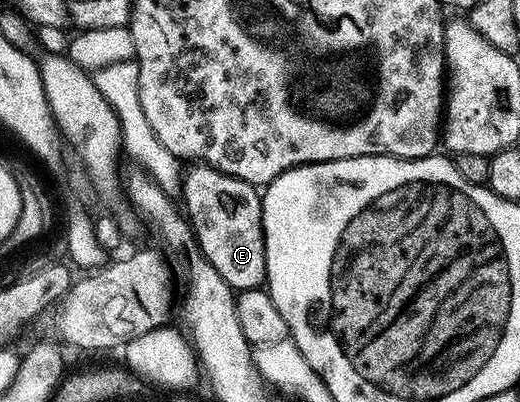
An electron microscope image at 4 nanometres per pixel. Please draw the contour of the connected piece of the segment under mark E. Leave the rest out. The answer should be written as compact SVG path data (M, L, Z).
M191 164L183 175L181 206L189 219L195 241L199 243L199 251L213 268L217 268L221 280L236 292L260 289L267 276L260 191L245 180L211 166Z

